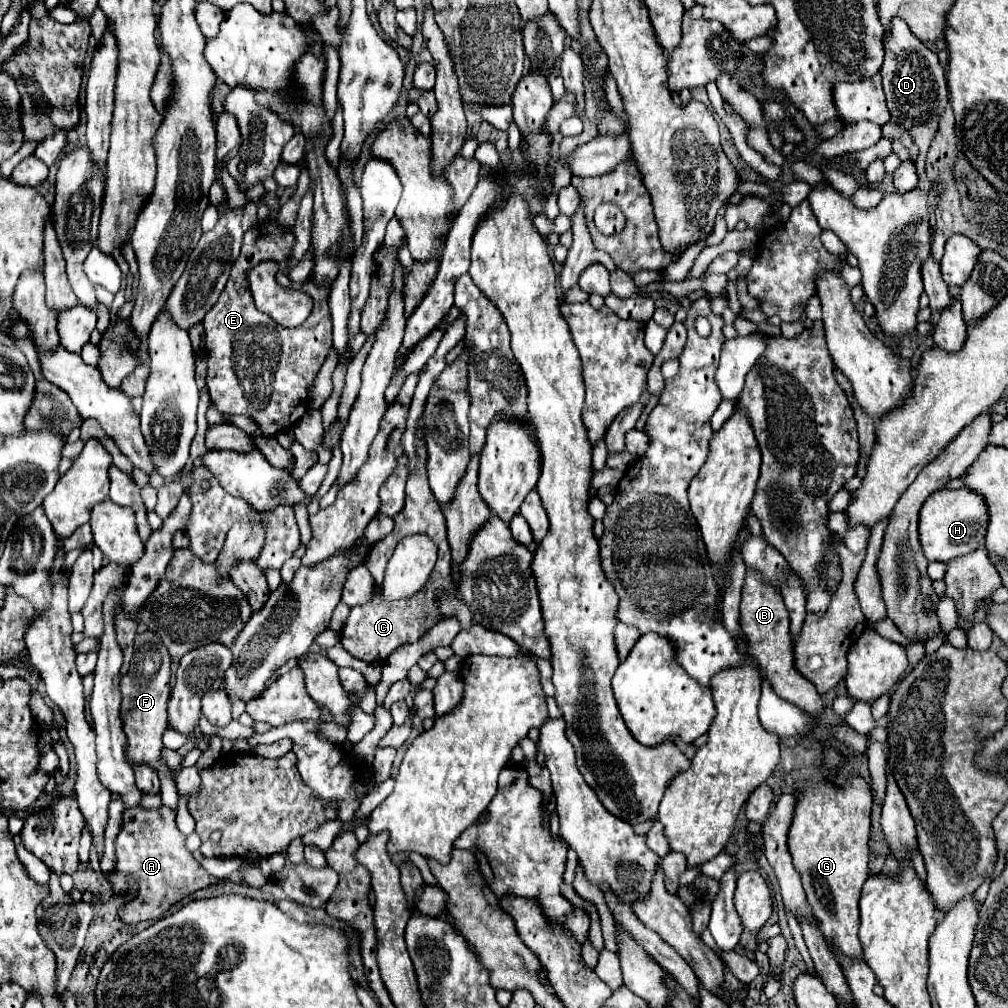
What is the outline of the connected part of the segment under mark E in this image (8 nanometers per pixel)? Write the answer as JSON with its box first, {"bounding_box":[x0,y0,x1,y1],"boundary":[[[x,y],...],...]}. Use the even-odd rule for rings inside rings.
{"bounding_box":[204,221,332,435],"boundary":[[[260,221],[252,225],[244,233],[244,243],[242,243],[242,253],[236,259],[238,263],[232,265],[230,279],[214,303],[214,307],[206,313],[204,317],[204,329],[206,329],[206,357],[208,357],[208,391],[212,397],[212,403],[218,411],[234,413],[234,415],[246,415],[252,417],[264,433],[276,435],[280,431],[288,431],[308,409],[308,389],[312,381],[316,379],[320,367],[324,365],[330,349],[332,349],[332,319],[330,319],[330,309],[328,309],[328,295],[320,287],[310,287],[310,283],[294,283],[290,281],[287,272],[286,251],[290,251],[290,243],[294,243],[294,237],[290,235],[288,227],[278,225],[276,221]],[[260,261],[278,261],[282,273],[288,278],[289,284],[293,288],[304,286],[304,293],[308,293],[314,301],[314,309],[310,317],[304,321],[304,325],[296,329],[288,329],[288,333],[276,333],[276,325],[272,321],[266,323],[266,317],[254,319],[256,309],[252,303],[250,291],[246,291],[246,283],[242,283],[242,273],[260,263]]]}

